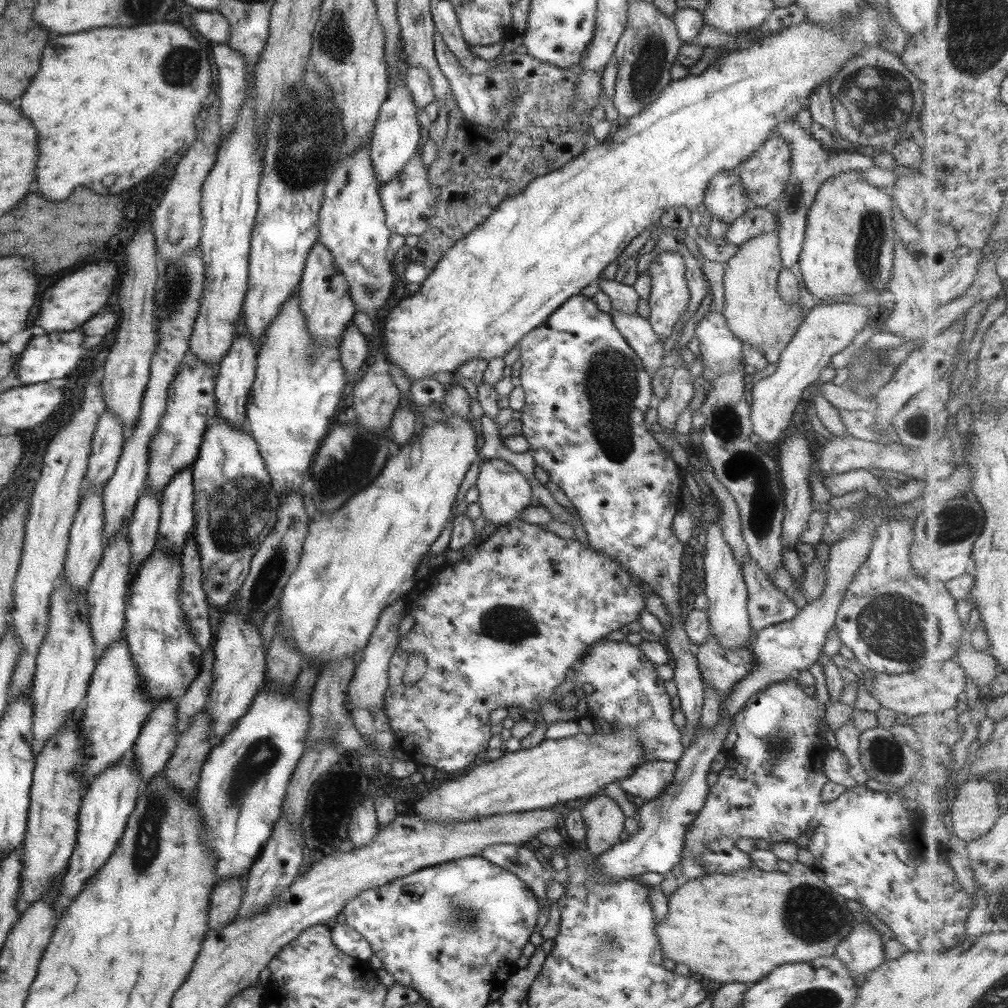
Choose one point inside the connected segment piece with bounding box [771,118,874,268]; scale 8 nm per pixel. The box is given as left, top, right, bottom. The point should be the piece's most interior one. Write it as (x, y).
(810, 163)

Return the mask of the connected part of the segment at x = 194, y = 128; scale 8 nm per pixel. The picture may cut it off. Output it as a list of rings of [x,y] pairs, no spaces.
[[[179,23],[175,24],[147,24],[147,26],[133,26],[133,28],[97,28],[79,34],[57,36],[49,40],[41,54],[41,66],[37,78],[33,78],[33,86],[29,86],[29,94],[21,98],[21,110],[37,122],[37,190],[50,202],[65,200],[75,186],[91,188],[100,195],[116,195],[121,190],[127,190],[147,178],[157,166],[163,164],[173,156],[179,148],[195,143],[197,136],[203,130],[203,118],[199,119],[199,110],[203,104],[208,105],[212,100],[211,63],[208,49],[202,48],[195,37]]]

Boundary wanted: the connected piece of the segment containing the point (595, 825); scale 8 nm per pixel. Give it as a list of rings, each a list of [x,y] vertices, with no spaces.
[[[602,793],[595,794],[581,807],[580,813],[589,854],[596,857],[619,843],[625,820],[615,801]]]

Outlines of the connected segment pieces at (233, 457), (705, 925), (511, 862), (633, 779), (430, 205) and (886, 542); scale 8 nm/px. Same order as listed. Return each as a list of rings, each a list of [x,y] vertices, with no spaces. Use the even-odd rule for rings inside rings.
[[[216,416],[203,432],[197,458],[191,466],[191,474],[194,494],[191,536],[197,544],[200,570],[203,574],[202,590],[207,604],[218,609],[222,606],[219,610],[223,612],[231,604],[236,591],[247,577],[253,554],[274,525],[279,498],[265,470],[265,462],[259,454],[257,442],[244,428],[233,428],[223,418]]]
[[[747,866],[733,874],[705,874],[680,881],[667,900],[667,916],[655,924],[659,948],[665,958],[685,964],[691,972],[715,982],[757,982],[769,970],[789,962],[831,957],[834,946],[853,929],[857,915],[812,871],[781,873]]]
[[[509,843],[492,844],[481,850],[480,856],[515,875],[521,883],[525,883],[525,886],[533,892],[541,913],[541,908],[547,904],[545,890],[551,872],[541,866],[533,852],[523,846],[513,846]]]
[[[645,761],[635,766],[621,780],[617,780],[620,788],[633,797],[639,796],[643,801],[657,798],[665,786],[673,780],[674,763],[667,761]]]
[[[421,154],[413,155],[391,180],[385,180],[383,184],[379,185],[378,195],[381,208],[383,208],[384,224],[390,233],[399,234],[402,237],[408,234],[418,237],[425,231],[427,220],[436,210],[435,201],[437,200],[429,188],[429,170],[422,164]]]
[[[893,516],[877,525],[866,560],[858,569],[858,575],[847,586],[837,608],[834,621],[837,637],[853,652],[855,661],[866,674],[903,674],[916,671],[923,665],[957,658],[959,647],[967,634],[966,625],[957,612],[958,600],[948,590],[947,582],[923,579],[914,572],[909,553],[909,546],[913,542],[911,530],[911,521],[897,521]]]

